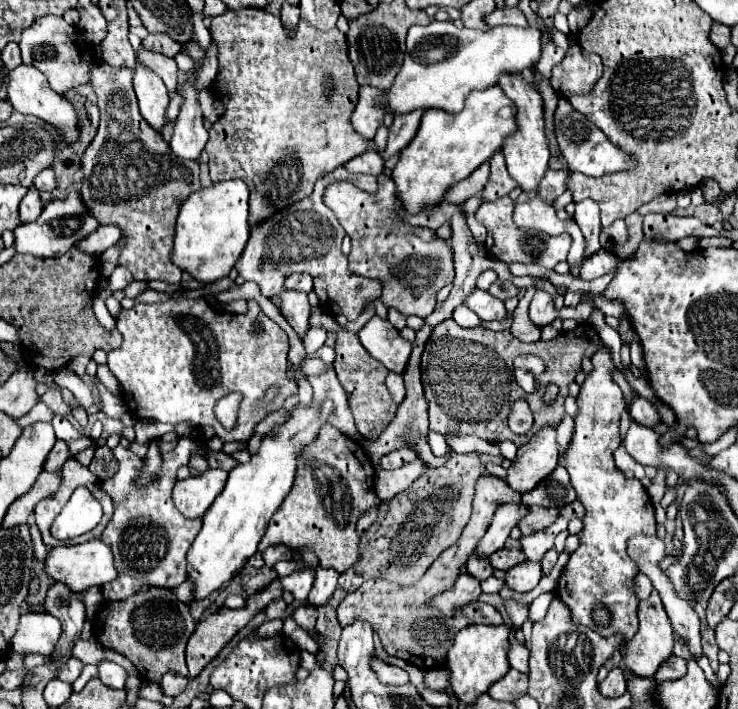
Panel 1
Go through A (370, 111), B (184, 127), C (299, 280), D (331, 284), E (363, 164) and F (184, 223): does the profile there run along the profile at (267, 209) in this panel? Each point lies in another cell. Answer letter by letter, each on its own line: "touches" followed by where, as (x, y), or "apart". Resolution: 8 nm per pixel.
A: touches (349, 119)
B: touches (207, 139)
C: apart
D: touches (282, 209)
E: touches (356, 155)
F: touches (247, 198)

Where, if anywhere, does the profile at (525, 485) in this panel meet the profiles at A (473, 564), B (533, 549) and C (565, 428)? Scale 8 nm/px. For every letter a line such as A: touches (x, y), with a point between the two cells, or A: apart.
A: apart
B: apart
C: touches (556, 443)

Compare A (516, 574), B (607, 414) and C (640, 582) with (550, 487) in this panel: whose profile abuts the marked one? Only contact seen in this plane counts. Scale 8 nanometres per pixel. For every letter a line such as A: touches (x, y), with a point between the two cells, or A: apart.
A: apart
B: touches (569, 478)
C: apart

